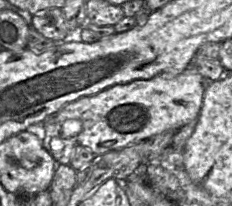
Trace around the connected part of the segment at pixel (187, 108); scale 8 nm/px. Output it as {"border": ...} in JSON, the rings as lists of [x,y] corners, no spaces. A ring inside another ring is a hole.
{"border":[[[189,66],[177,76],[157,75],[148,80],[134,80],[125,85],[115,85],[94,96],[80,98],[65,105],[47,120],[53,120],[60,124],[69,119],[80,120],[82,130],[77,136],[78,144],[87,147],[95,155],[103,155],[112,150],[145,141],[167,130],[179,130],[184,125],[197,120],[207,85],[208,81],[198,73],[197,68]]]}

